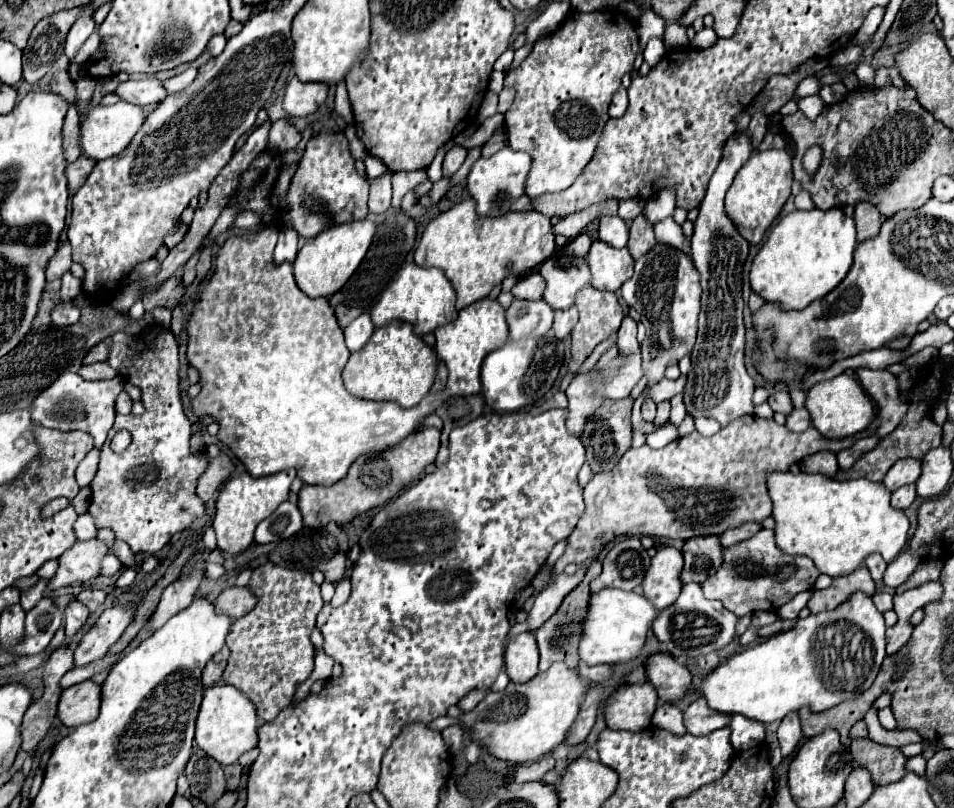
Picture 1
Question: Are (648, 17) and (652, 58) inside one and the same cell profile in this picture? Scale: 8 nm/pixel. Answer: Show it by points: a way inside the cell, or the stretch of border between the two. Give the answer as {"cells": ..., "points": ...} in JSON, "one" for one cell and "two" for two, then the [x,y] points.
{"cells":"two","points":[[645,61],[643,57],[643,51],[645,50],[645,46],[649,42],[649,39],[652,36],[662,38]]}

